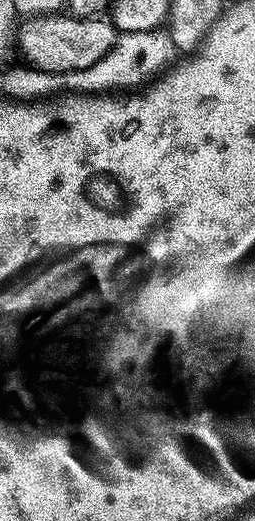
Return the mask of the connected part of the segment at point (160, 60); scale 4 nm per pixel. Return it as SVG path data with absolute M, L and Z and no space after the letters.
M168 30L131 31L122 34L112 50L95 65L82 71L52 75L46 71L23 69L23 101L45 101L58 93L117 93L120 92L117 91L120 87L141 89L170 70L178 55L178 49Z

